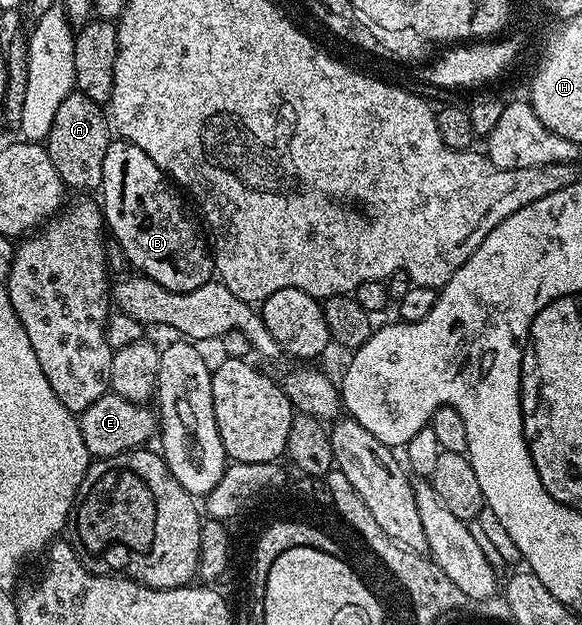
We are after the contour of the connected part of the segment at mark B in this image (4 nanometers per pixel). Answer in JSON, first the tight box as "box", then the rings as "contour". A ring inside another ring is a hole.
{"box":[99,140,214,292],"contour":[[[112,140],[108,143],[106,160],[102,164],[102,180],[100,181],[99,193],[104,194],[102,209],[107,229],[111,237],[125,250],[131,265],[141,275],[158,284],[162,288],[170,288],[174,292],[190,292],[194,288],[202,288],[202,284],[213,281],[214,258],[210,253],[210,246],[204,243],[202,235],[196,231],[194,223],[188,219],[182,203],[176,199],[177,191],[170,185],[164,171],[142,152],[134,144],[123,140]]]}

